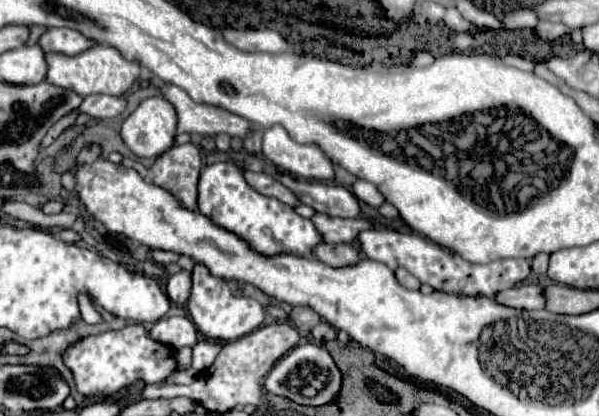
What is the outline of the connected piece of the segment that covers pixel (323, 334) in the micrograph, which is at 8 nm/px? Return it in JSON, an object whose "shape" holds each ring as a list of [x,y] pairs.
{"shape":[[[321,322],[319,326],[315,326],[313,330],[311,330],[311,340],[315,340],[315,342],[327,342],[327,340],[333,340],[337,336],[337,332],[335,332],[335,328],[331,326],[331,324],[327,324],[327,322]]]}

